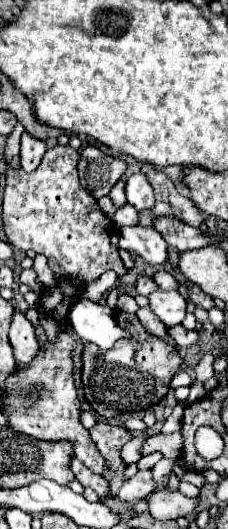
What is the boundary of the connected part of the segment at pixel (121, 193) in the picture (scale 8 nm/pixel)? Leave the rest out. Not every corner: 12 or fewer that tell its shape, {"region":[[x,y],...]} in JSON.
{"region":[[125,178],[109,192],[109,198],[119,208],[125,200]]}

